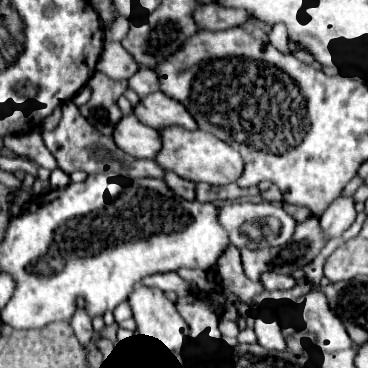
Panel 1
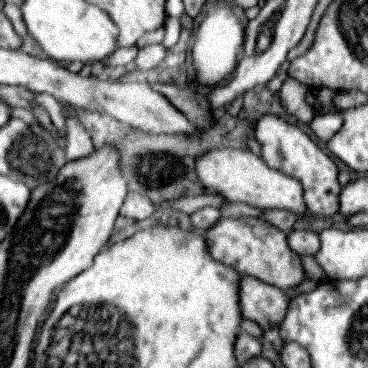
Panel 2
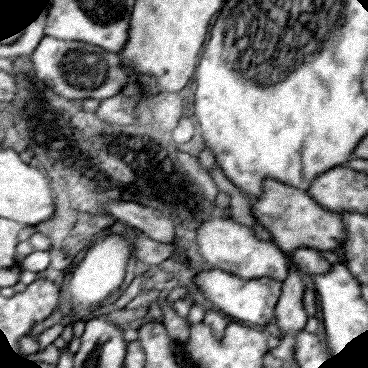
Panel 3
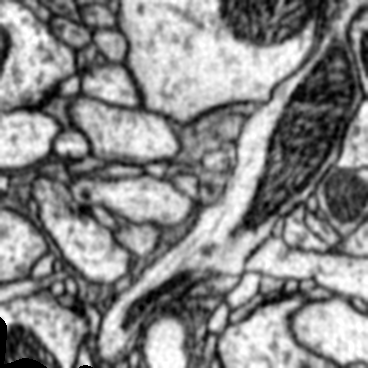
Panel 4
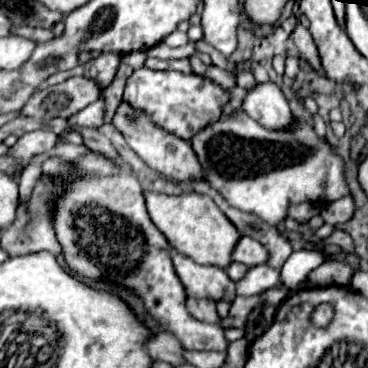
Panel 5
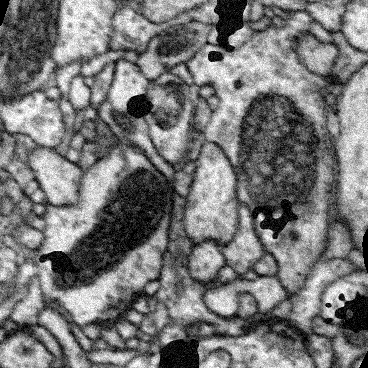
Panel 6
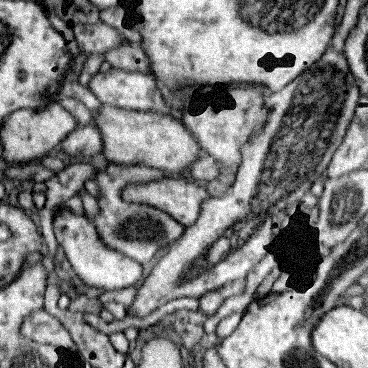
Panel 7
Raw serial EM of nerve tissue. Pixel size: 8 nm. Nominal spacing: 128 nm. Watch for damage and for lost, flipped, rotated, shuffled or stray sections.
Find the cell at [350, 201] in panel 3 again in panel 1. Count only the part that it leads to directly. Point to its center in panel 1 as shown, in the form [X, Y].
[160, 111]

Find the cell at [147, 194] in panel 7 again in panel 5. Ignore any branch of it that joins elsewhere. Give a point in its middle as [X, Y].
[173, 158]

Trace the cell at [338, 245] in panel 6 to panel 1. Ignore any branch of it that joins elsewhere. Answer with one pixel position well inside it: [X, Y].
[211, 16]

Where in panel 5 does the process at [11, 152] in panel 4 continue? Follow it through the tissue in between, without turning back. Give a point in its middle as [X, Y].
[257, 277]

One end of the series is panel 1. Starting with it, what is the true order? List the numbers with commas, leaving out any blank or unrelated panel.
1, 6, 5, 7, 4, 2, 3

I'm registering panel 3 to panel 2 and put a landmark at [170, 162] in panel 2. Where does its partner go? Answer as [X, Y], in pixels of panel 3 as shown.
[157, 185]

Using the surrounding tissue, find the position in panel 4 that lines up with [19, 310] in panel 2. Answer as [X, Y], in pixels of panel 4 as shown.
[330, 37]

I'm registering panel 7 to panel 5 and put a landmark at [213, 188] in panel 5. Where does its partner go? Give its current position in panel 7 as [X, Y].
[155, 189]

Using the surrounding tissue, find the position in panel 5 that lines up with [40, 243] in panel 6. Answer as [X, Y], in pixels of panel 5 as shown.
[318, 108]

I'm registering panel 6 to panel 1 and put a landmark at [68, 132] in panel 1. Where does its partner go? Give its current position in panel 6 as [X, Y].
[190, 311]

